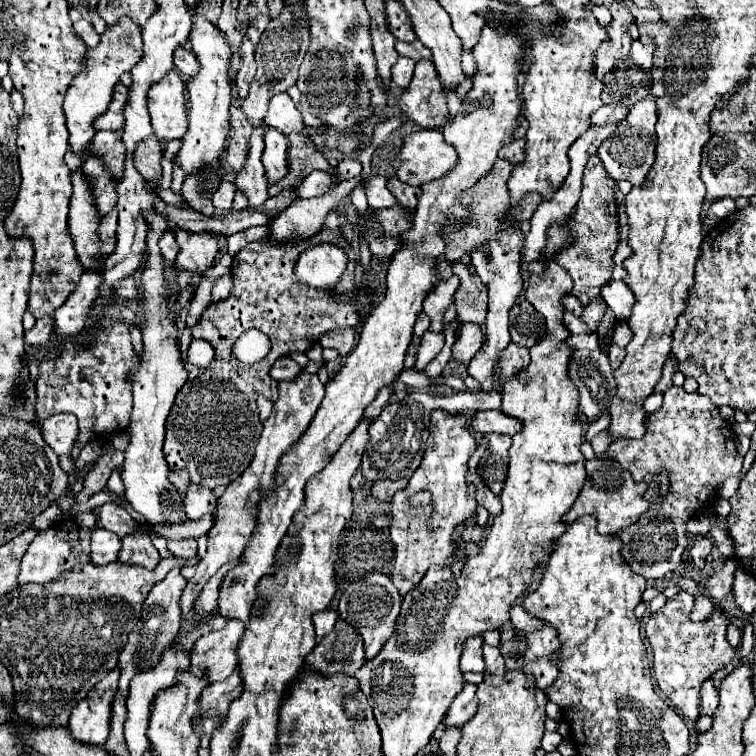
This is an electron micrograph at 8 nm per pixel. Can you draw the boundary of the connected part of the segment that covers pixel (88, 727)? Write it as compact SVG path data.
M116 666L86 694L82 702L78 702L78 706L72 708L68 726L76 740L82 740L84 744L106 744L118 678L120 668Z

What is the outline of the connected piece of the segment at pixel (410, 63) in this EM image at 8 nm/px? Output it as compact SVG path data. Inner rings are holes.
M398 58L398 62L392 66L392 82L398 88L406 88L414 74L414 60L412 58Z

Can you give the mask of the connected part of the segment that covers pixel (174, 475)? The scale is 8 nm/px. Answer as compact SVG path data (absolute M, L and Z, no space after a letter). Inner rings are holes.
M172 470L168 478L172 480L172 484L174 484L178 490L186 490L186 484L190 482L190 478L188 478L188 472L186 472L186 470Z

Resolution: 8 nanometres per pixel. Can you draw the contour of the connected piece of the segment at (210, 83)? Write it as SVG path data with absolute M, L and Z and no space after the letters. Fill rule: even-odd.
M192 14L192 18L194 18L194 24L192 24L190 42L192 42L192 52L198 58L200 72L188 84L190 126L188 126L188 132L184 134L184 146L176 158L178 166L182 166L186 174L196 172L198 168L202 168L206 164L218 166L220 154L226 146L226 138L230 132L228 108L232 102L232 86L230 86L230 76L228 76L228 66L230 66L232 54L230 54L228 40L204 16Z

